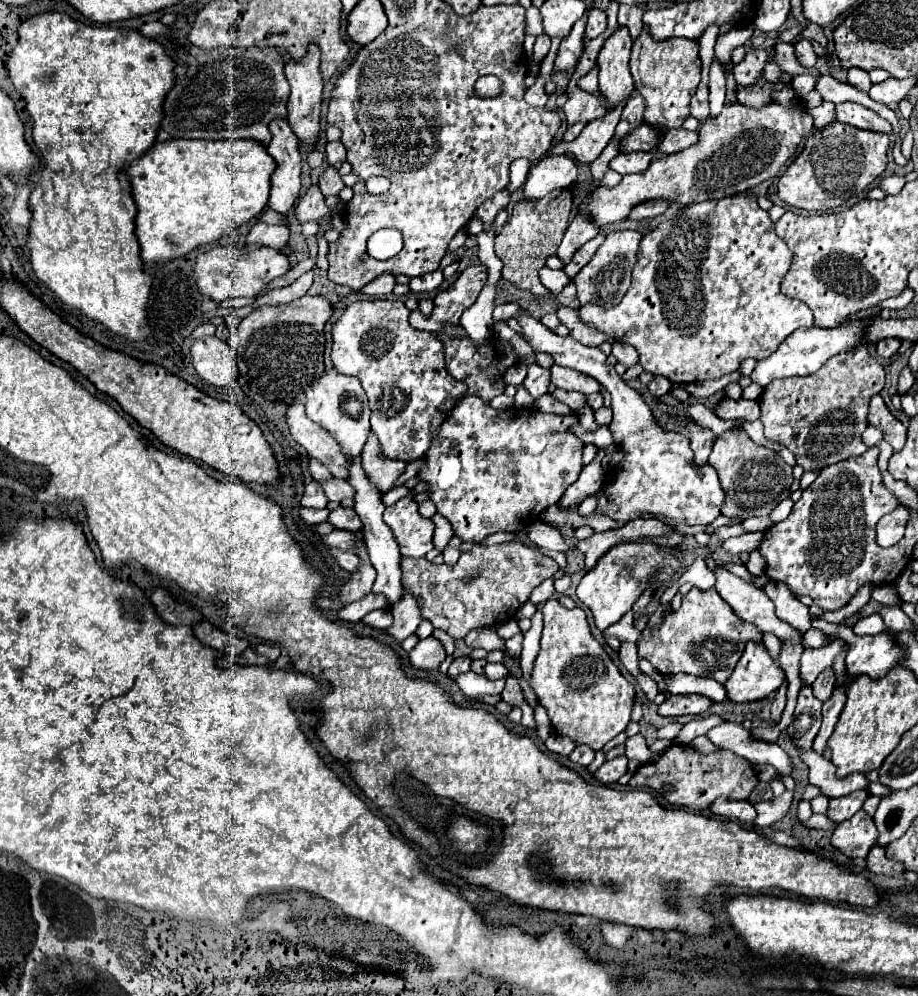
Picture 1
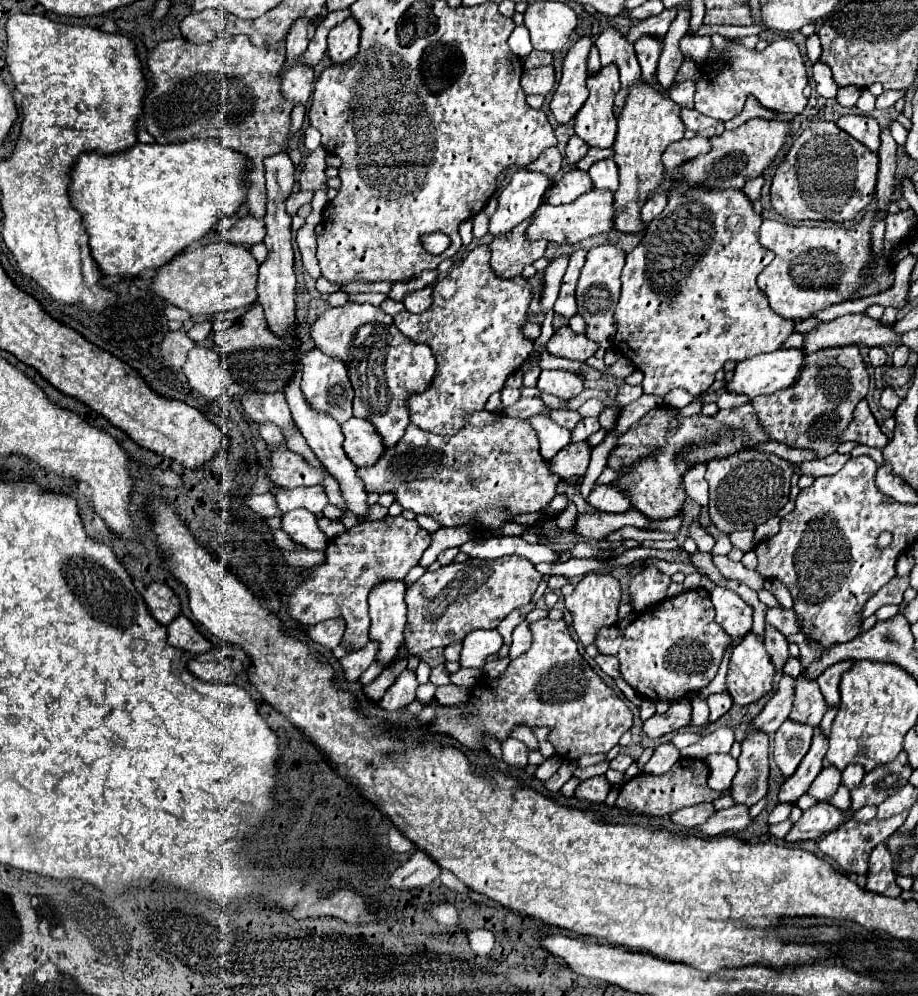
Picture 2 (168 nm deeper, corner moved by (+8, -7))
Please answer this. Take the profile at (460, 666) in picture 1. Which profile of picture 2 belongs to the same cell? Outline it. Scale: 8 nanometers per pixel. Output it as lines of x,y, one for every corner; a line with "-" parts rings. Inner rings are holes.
443,664
439,666
433,666
431,668
431,674
429,674
429,682
435,684
435,686
443,686
443,684
449,684
449,672

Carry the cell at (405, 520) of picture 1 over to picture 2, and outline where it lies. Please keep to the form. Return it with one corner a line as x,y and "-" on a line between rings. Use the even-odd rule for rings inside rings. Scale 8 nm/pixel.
385,516
375,522
361,522
355,524
353,528
345,530
341,536
329,540
329,546
325,550
325,564
319,564
319,568
309,568
305,580
289,594
287,600
287,614
297,620
299,624
313,626
329,618
341,618
345,622
345,634
341,638
341,644
347,646
351,652
361,650
369,642
367,630
369,630
369,614
367,614
367,598
369,592
379,584
387,580
403,580
407,572
417,566
421,554
429,548
431,544
431,534
413,520
405,520
403,516

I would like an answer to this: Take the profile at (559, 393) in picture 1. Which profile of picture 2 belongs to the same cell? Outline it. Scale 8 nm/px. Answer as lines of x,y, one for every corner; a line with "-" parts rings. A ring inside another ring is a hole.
521,398
517,400
517,404
509,406
509,408
503,408
503,414
511,416
511,418
531,418
533,414
541,412
543,408
543,402
541,398

